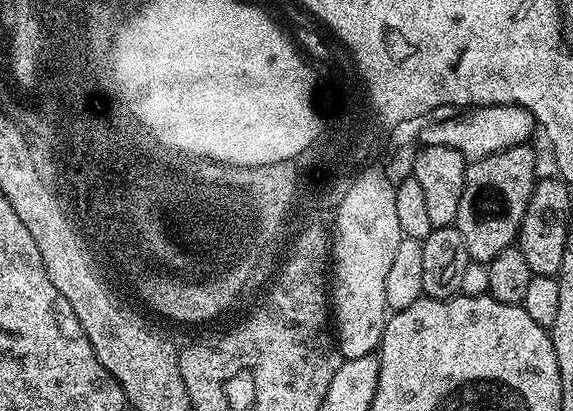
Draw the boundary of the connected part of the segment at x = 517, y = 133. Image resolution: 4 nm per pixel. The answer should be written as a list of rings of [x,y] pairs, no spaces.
[[[515,105],[474,107],[458,115],[461,115],[458,119],[445,119],[442,123],[431,124],[425,132],[421,131],[420,142],[431,147],[450,147],[465,156],[466,160],[472,161],[511,149],[520,143],[528,144],[535,128],[533,114],[526,107]]]

